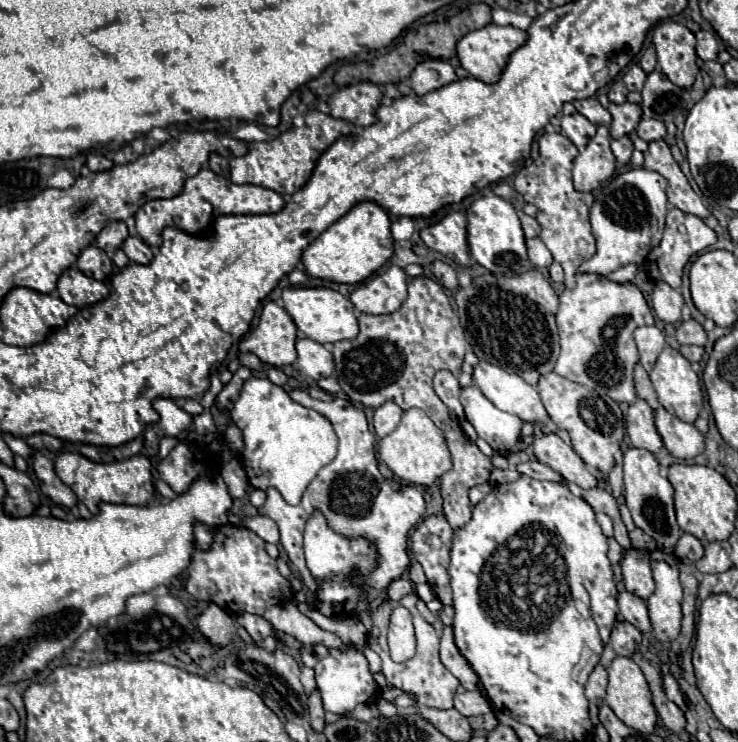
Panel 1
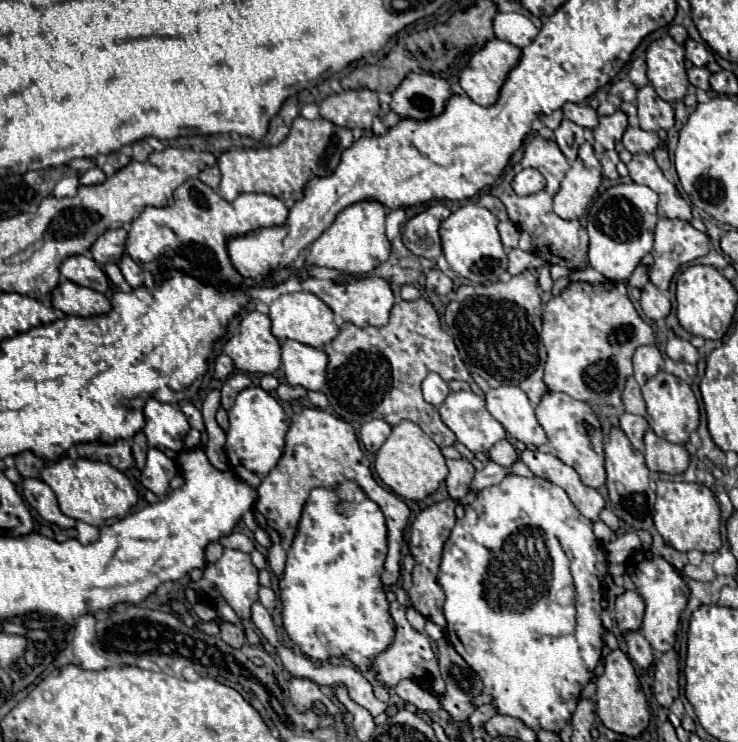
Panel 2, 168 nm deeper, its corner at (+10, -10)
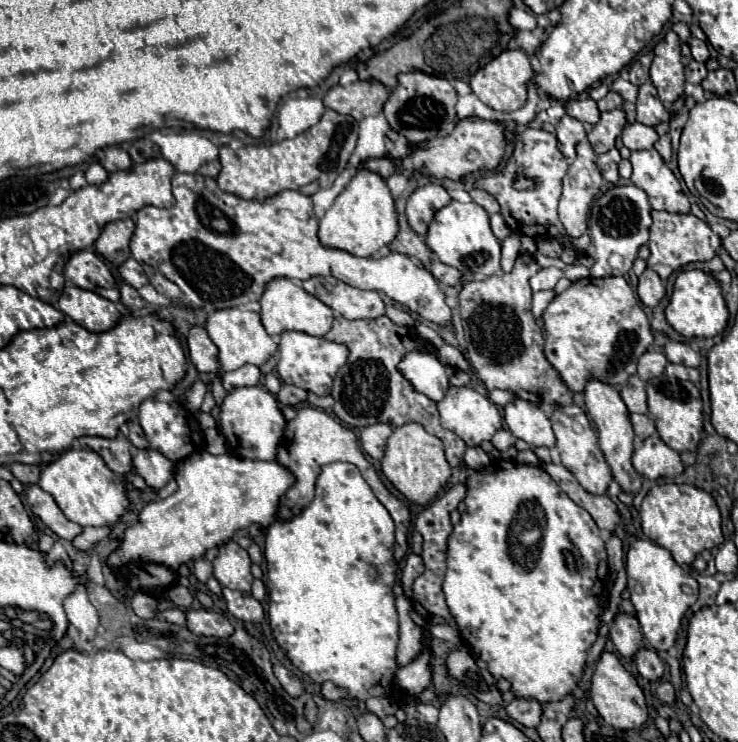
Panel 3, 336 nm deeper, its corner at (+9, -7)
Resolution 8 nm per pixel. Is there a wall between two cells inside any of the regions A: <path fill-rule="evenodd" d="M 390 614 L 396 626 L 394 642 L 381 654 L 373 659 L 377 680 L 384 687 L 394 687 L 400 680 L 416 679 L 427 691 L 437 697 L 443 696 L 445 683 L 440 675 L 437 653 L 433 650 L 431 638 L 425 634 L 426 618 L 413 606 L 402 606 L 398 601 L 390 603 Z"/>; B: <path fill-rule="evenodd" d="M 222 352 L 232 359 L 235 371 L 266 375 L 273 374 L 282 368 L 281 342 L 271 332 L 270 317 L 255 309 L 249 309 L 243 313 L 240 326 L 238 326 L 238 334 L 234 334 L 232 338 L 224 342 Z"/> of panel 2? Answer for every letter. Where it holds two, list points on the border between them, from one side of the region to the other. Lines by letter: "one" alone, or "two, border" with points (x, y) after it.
A: two, border (407, 607), (407, 620), (418, 631), (424, 633)
B: one

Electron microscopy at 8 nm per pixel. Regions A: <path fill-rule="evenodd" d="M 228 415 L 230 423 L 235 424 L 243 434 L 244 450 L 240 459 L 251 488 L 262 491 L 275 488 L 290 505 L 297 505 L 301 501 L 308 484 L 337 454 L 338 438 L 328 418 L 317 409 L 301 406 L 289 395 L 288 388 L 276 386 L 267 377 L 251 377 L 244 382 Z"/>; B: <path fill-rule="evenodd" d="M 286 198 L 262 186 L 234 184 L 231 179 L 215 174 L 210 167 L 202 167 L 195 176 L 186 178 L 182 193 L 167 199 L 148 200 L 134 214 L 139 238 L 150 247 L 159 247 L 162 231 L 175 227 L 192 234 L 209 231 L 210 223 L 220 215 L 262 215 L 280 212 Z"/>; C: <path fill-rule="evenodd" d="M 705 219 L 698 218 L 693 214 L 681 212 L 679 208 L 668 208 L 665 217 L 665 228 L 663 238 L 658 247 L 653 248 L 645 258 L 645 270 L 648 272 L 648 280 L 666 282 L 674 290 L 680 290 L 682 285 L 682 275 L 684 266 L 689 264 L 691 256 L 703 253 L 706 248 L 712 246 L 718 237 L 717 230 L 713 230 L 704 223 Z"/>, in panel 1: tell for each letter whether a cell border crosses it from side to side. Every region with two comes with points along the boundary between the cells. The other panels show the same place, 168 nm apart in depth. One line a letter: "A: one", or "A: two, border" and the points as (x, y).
A: one
B: one
C: one

